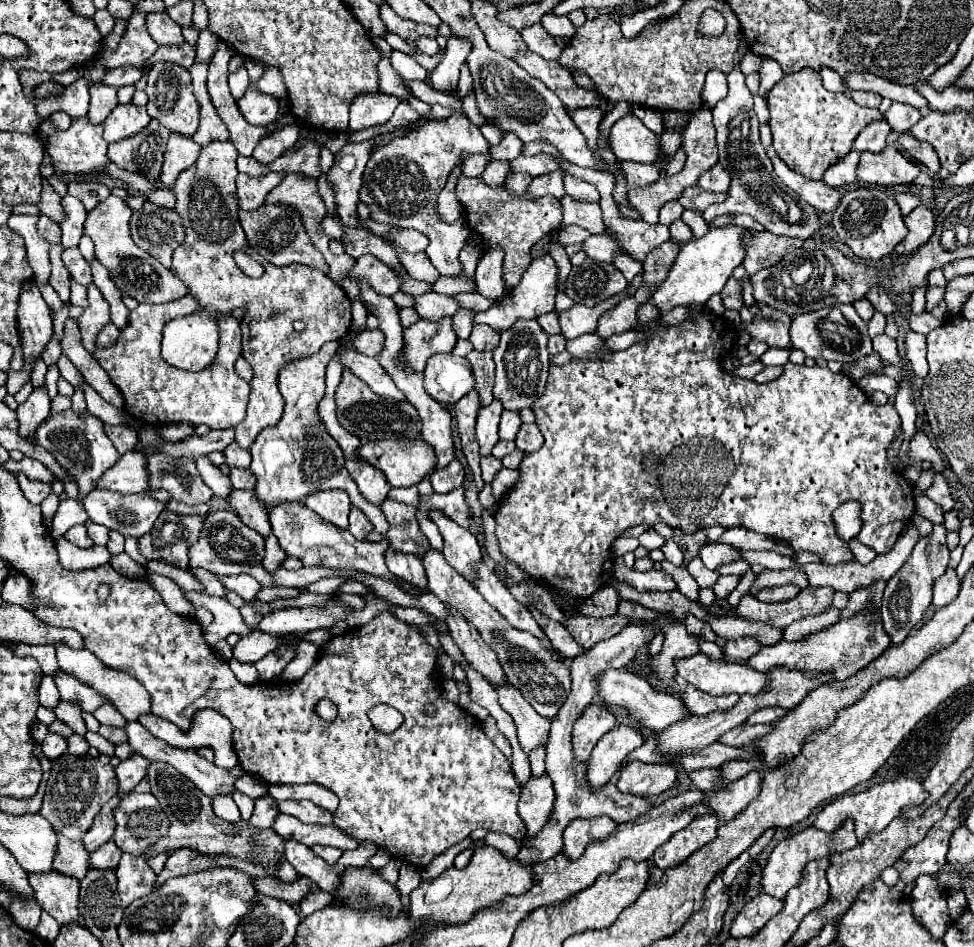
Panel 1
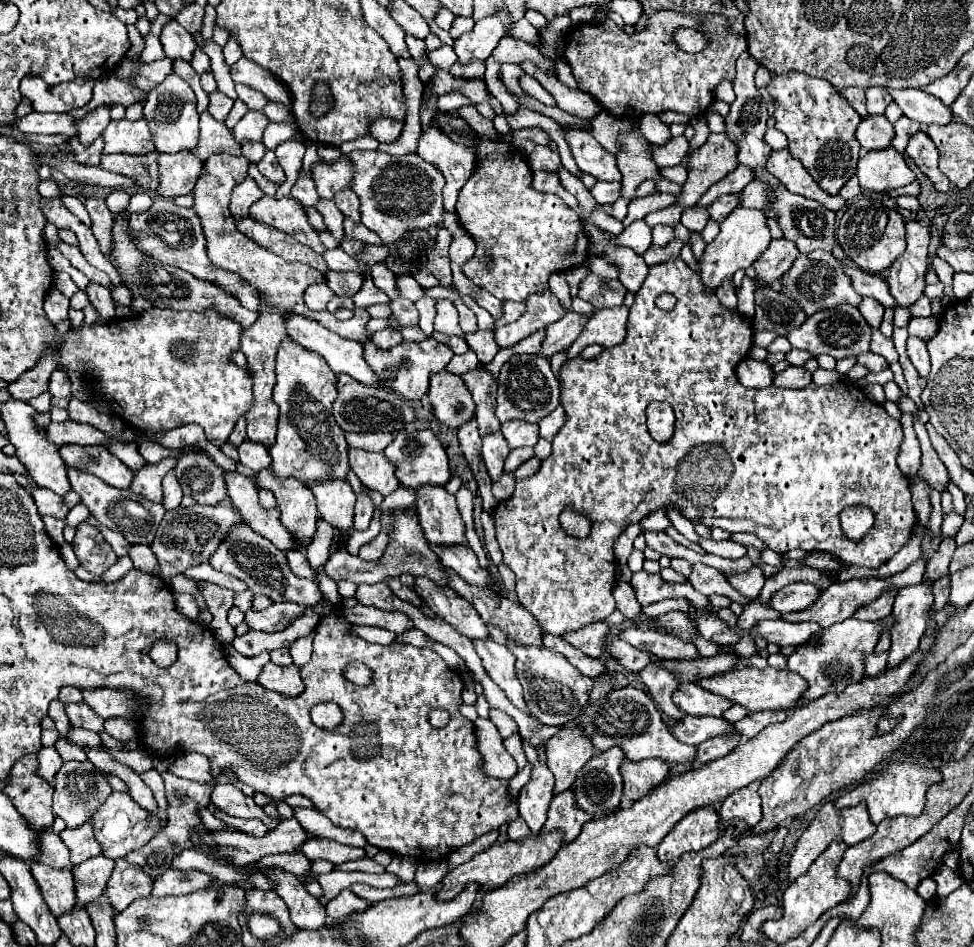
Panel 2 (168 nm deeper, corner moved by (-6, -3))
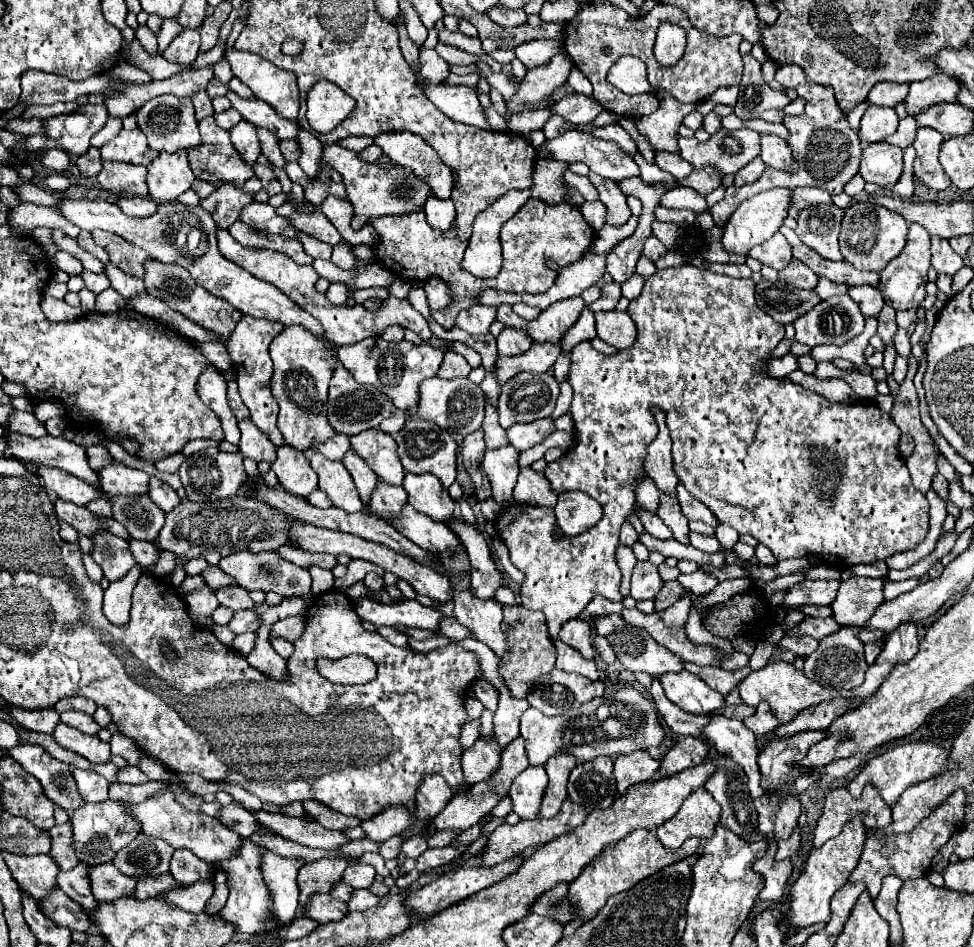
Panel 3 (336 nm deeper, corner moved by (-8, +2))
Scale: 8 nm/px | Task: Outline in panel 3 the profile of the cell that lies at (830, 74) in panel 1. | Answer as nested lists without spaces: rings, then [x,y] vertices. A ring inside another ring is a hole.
[[[864,100],[864,102],[860,102],[856,108],[852,108],[846,116],[848,116],[848,122],[850,122],[850,126],[858,132],[858,124],[860,124],[860,118],[862,118],[862,114],[866,112],[866,108],[868,108],[868,102]]]

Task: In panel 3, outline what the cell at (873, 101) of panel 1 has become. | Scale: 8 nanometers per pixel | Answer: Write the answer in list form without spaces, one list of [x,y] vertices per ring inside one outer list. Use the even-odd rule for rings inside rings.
[[[880,82],[876,84],[870,94],[868,102],[876,106],[896,106],[908,94],[908,84],[894,84],[894,82]]]

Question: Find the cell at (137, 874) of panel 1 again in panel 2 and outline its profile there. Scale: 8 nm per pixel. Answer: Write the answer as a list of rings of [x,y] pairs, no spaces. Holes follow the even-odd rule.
[[[124,859],[114,861],[112,875],[106,885],[106,895],[110,905],[120,913],[134,899],[148,897],[152,891],[152,879],[142,873],[142,869],[134,869],[134,865],[126,865]]]

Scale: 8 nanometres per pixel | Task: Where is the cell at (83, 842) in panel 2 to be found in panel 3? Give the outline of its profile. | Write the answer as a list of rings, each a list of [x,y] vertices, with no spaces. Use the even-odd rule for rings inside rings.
[[[70,822],[62,826],[54,826],[48,830],[52,836],[52,850],[50,856],[58,862],[60,870],[72,870],[80,858],[76,856],[76,848],[72,848],[72,828]]]

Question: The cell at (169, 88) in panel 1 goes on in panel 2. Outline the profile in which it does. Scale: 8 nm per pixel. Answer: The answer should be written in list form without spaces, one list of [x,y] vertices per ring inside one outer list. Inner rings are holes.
[[[174,73],[164,83],[160,83],[154,93],[148,93],[148,99],[144,101],[144,119],[150,125],[152,141],[158,153],[190,151],[198,145],[198,113],[194,91]]]

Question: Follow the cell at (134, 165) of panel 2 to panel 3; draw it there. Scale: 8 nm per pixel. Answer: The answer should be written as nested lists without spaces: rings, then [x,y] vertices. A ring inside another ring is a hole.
[[[104,162],[104,168],[96,176],[98,184],[114,194],[128,194],[128,196],[148,196],[146,184],[146,168],[120,164],[120,162]]]

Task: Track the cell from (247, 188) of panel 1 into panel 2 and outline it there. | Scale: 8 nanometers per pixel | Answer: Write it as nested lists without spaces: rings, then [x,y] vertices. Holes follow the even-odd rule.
[[[246,177],[240,185],[236,185],[234,187],[234,191],[232,191],[232,199],[230,199],[230,213],[232,213],[232,217],[238,221],[238,219],[244,219],[246,217],[246,213],[248,213],[248,209],[250,209],[250,205],[254,203],[254,201],[258,201],[258,197],[260,197],[262,193],[260,193],[260,189],[258,189],[258,185],[254,183],[254,179],[252,177]]]

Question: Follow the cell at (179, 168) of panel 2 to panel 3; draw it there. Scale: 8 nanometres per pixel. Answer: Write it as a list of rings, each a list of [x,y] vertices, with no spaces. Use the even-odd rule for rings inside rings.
[[[160,152],[160,156],[148,166],[148,188],[156,202],[174,202],[182,192],[190,190],[196,180],[186,152]]]

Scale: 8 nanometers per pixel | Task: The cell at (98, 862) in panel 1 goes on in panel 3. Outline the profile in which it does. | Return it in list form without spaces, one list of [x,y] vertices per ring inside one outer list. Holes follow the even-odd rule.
[[[80,862],[76,868],[68,870],[68,872],[60,872],[58,874],[58,888],[62,892],[66,892],[72,900],[76,900],[84,910],[90,910],[96,908],[96,898],[92,896],[92,888],[90,888],[90,880],[88,880],[88,868],[90,864],[84,864]]]

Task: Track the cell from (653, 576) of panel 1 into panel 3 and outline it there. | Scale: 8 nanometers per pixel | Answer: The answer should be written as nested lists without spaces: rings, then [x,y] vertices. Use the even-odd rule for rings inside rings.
[[[638,562],[632,572],[632,592],[634,600],[648,600],[654,598],[664,586],[664,580],[658,574],[658,568],[650,562]]]

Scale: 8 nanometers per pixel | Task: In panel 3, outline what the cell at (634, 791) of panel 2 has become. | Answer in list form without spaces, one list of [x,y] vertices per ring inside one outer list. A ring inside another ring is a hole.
[[[632,752],[626,756],[616,756],[614,760],[614,778],[618,792],[624,794],[628,786],[634,786],[644,780],[652,780],[660,768],[660,762],[648,752]]]

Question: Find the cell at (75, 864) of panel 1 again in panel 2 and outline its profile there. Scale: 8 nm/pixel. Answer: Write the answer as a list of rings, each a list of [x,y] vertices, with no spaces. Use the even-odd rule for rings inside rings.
[[[42,831],[38,847],[40,847],[40,855],[38,855],[40,863],[56,867],[56,869],[64,869],[64,867],[72,869],[70,851],[66,849],[66,845],[62,845],[62,839],[56,833]]]

